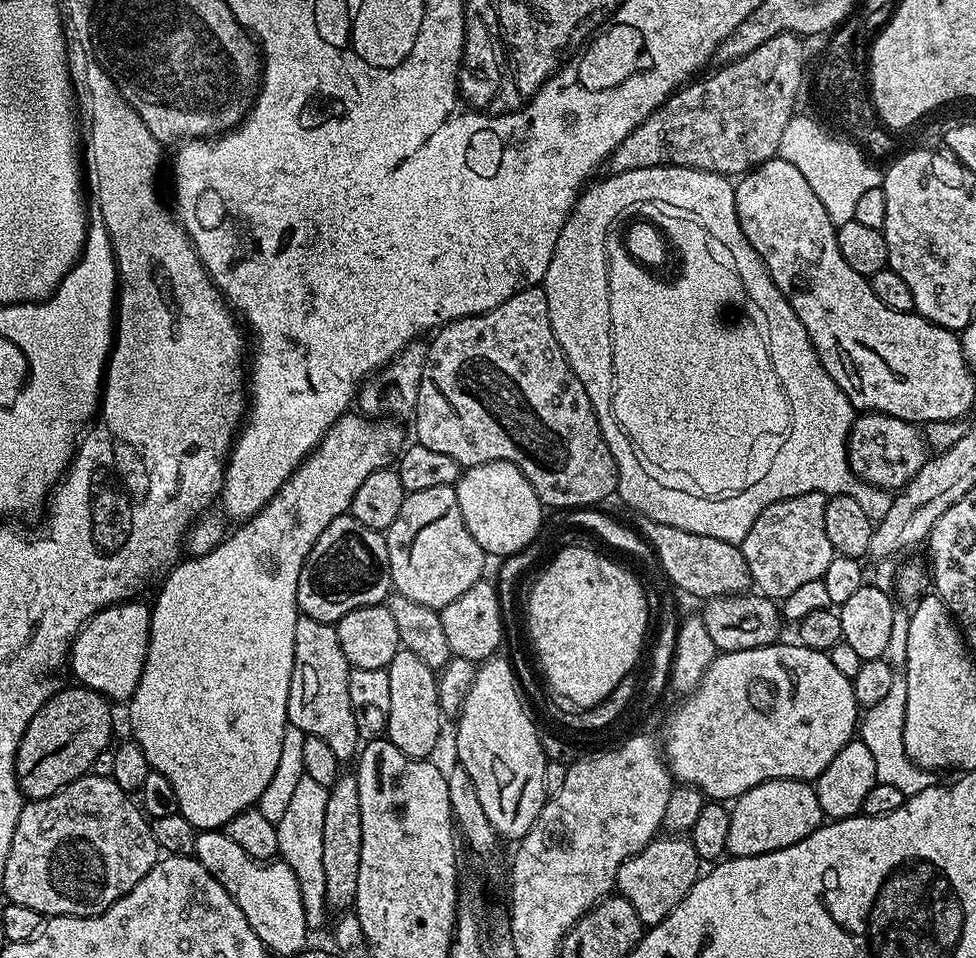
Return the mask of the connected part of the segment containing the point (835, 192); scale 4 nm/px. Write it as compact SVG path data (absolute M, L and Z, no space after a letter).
M802 112L794 114L782 132L777 155L805 175L806 182L825 207L827 216L839 226L853 219L855 204L862 195L883 185L884 172L869 161L871 159L858 144L832 136Z

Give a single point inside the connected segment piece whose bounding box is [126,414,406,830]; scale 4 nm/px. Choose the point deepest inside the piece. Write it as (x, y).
(209, 711)

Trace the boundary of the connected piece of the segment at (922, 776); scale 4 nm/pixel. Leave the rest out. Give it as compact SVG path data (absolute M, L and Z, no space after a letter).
M900 662L893 667L894 682L890 690L874 706L870 706L858 724L858 738L870 750L874 758L874 770L877 781L886 786L895 786L902 790L907 798L922 790L933 787L933 773L926 768L920 768L906 754L904 745L904 723L906 722L906 670L908 665Z

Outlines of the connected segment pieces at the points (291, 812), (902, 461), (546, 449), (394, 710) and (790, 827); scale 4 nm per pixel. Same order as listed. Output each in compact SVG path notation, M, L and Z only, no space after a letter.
M312 774L298 782L286 814L282 814L282 822L276 824L278 834L278 856L285 860L294 870L294 878L298 878L302 890L302 906L306 910L309 929L316 930L324 924L326 913L326 873L322 867L322 822L326 822L326 798L328 788Z
M860 412L852 421L848 435L848 465L854 475L866 484L885 490L900 490L908 484L928 459L924 436L919 427L902 418L881 412Z
M543 287L527 288L502 302L502 306L494 306L494 310L483 312L477 316L467 316L461 320L452 320L444 325L431 337L432 342L427 345L428 357L425 362L425 370L422 371L421 385L418 387L418 396L414 421L416 420L415 439L422 446L430 446L430 450L438 450L454 458L454 462L460 464L461 469L473 468L486 462L510 462L522 470L522 474L534 486L541 505L545 509L562 508L561 510L591 508L603 505L607 496L617 495L616 463L614 454L610 454L610 446L606 446L604 435L600 429L600 423L596 417L594 406L590 402L590 394L586 394L586 386L578 382L578 374L570 366L570 362L564 357L562 346L558 346L558 338L554 338L554 330L550 326L550 314L546 306L546 294Z
M403 650L396 652L388 663L390 674L390 718L386 739L402 754L413 756L416 760L431 757L436 743L440 740L440 723L442 717L438 706L437 673L422 658Z
M767 780L746 790L731 805L730 834L726 834L727 855L757 856L802 842L826 817L818 806L818 794L811 783L803 780Z

